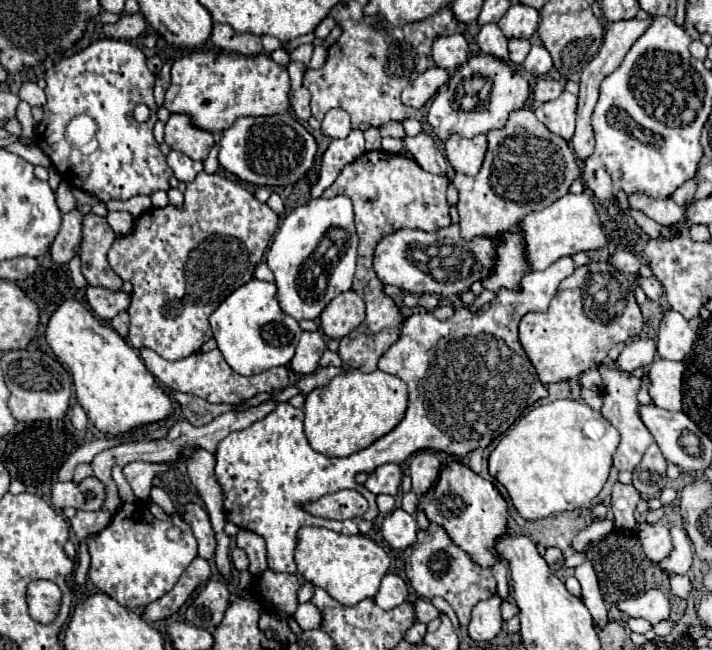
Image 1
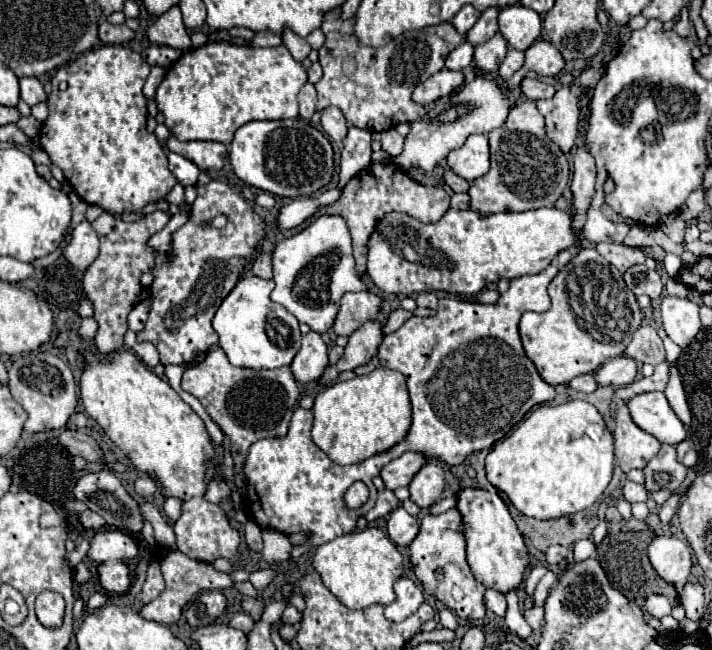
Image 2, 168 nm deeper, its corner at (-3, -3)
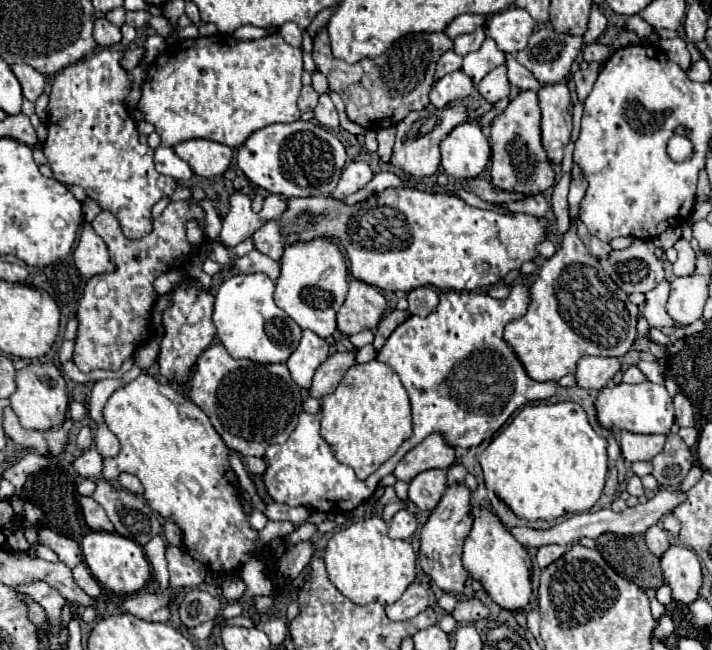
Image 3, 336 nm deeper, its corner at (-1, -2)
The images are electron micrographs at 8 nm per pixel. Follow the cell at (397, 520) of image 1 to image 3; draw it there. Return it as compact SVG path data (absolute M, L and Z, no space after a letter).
M398 510L390 520L390 538L410 538L416 532L416 518L408 510Z

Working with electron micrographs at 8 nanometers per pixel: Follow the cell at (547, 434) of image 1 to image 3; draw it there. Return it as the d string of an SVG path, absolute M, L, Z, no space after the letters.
M530 404L524 406L516 418L490 442L480 456L480 465L484 470L486 488L490 488L518 518L556 520L566 514L586 512L598 502L608 472L606 448L608 442L592 430L580 404Z

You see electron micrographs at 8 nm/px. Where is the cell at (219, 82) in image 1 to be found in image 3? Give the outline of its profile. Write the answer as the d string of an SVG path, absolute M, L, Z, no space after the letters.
M274 32L260 40L242 42L232 38L230 34L214 34L208 38L196 40L176 40L162 50L154 62L146 70L146 80L140 86L138 110L144 120L154 124L160 144L174 148L178 142L186 142L192 138L214 140L226 144L230 148L242 146L250 134L256 130L282 122L296 122L300 118L300 110L296 100L302 88L302 50L284 42L284 38Z

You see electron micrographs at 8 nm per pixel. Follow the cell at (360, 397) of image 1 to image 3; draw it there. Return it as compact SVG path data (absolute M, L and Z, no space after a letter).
M378 360L350 368L334 394L322 398L320 434L330 444L335 458L352 466L360 480L368 478L412 434L410 398L400 378L388 364Z

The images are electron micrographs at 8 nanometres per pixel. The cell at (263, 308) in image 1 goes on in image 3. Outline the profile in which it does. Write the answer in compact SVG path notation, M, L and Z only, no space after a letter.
M236 274L226 278L216 290L214 324L218 338L232 358L248 358L254 362L286 362L296 350L302 330L274 304L274 282L266 274Z

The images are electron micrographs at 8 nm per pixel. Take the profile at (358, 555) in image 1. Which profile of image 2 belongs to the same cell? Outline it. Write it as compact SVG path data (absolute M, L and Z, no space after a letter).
M376 527L340 535L328 543L316 547L312 565L320 573L322 583L348 609L364 609L374 603L380 603L380 605L392 603L396 597L392 585L404 573L402 555L398 553L396 545L388 539L388 535L384 531L380 531Z

